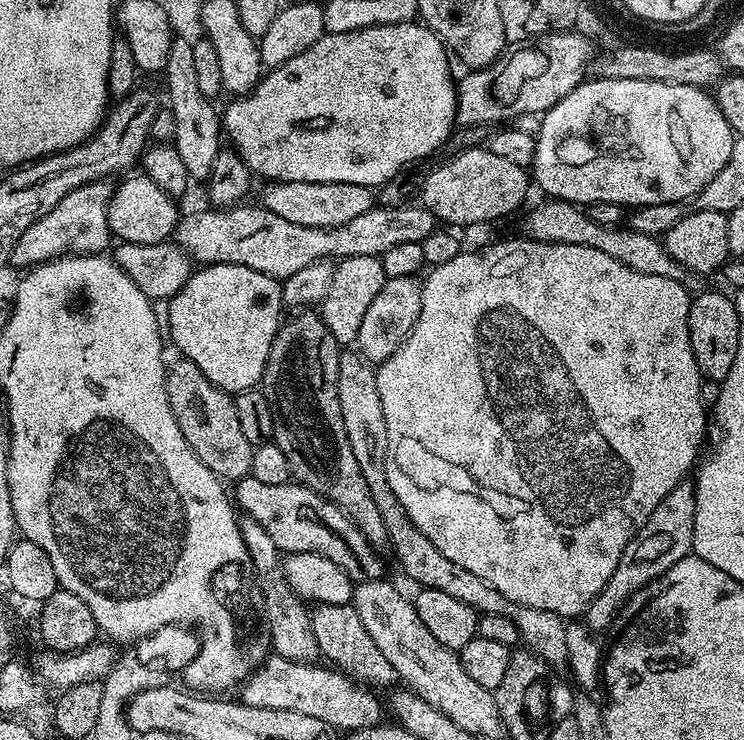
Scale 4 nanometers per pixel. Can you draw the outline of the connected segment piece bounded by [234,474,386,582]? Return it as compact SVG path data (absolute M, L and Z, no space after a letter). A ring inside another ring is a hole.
M251 474L235 481L234 488L236 488L236 496L234 492L235 507L243 515L254 518L254 522L258 522L258 526L262 526L262 530L266 530L266 534L270 534L270 538L274 538L274 546L278 546L281 553L316 552L322 558L330 558L330 562L334 562L334 566L341 568L356 582L385 579L384 564L380 561L381 553L373 548L369 540L360 533L358 526L354 526L352 519L341 508L334 506L334 502L314 494L314 490L301 484L289 482L278 486L269 486L267 482L258 482L258 478L254 478Z

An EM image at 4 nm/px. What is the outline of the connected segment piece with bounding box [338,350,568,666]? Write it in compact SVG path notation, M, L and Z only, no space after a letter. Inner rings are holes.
M344 350L340 353L338 362L338 406L342 406L342 422L346 426L346 438L350 442L350 450L354 450L354 459L358 461L358 470L362 470L362 478L366 478L366 486L370 486L370 494L378 506L378 514L382 514L382 522L386 526L390 548L396 551L396 560L400 568L420 588L442 590L458 598L458 602L466 602L477 612L489 616L498 614L510 618L514 626L518 626L520 644L527 651L538 654L538 658L545 660L549 666L567 665L566 630L568 624L565 617L554 614L550 610L534 610L530 606L515 604L510 598L498 594L494 586L482 582L478 574L470 574L458 562L450 562L410 522L406 510L402 510L402 502L394 498L394 490L390 490L390 482L386 478L386 450L388 449L388 435L386 434L386 414L382 414L382 398L378 398L376 385L376 368L369 364L359 351Z

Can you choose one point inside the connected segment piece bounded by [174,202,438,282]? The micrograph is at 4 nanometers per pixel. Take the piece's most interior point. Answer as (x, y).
(256, 237)

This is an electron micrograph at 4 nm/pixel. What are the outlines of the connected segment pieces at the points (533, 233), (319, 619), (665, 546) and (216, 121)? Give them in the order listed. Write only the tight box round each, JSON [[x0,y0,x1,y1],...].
[[523,198,701,294],[310,604,397,690],[582,482,696,634],[162,39,222,181]]

